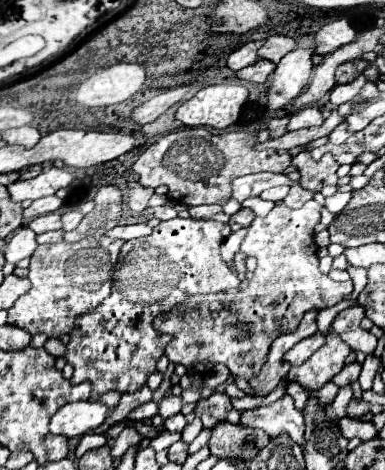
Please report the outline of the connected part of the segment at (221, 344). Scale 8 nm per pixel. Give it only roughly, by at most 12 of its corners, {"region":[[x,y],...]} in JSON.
{"region":[[277,203],[241,251],[239,295],[189,297],[165,349],[191,373],[249,379],[303,313],[353,283],[319,271],[321,205]]}

